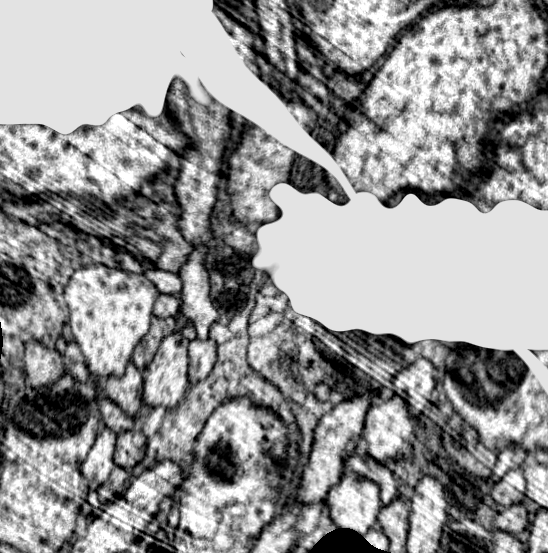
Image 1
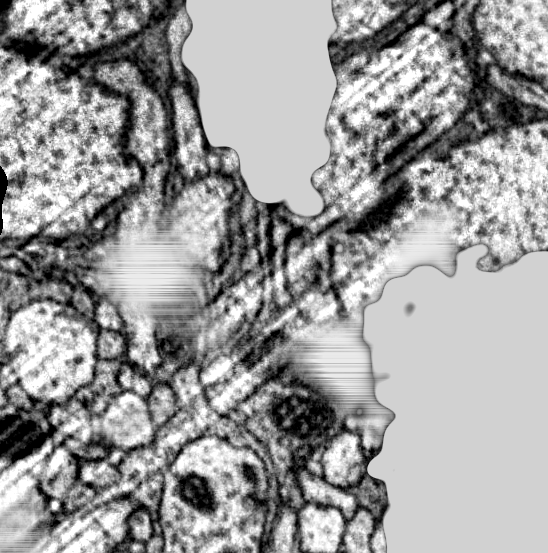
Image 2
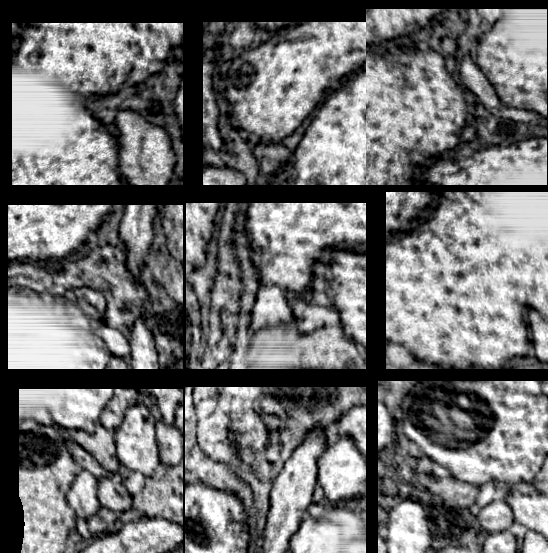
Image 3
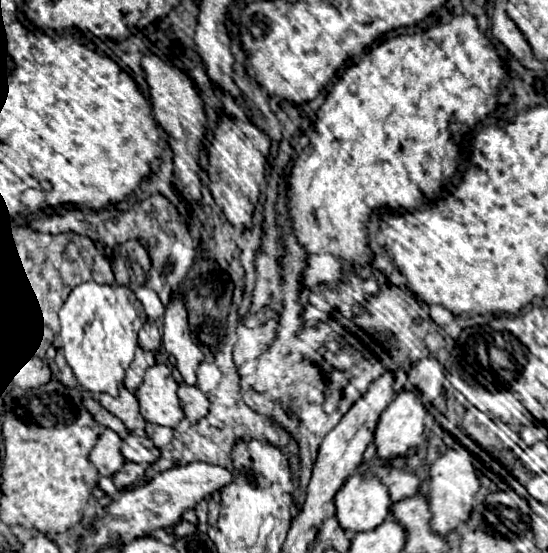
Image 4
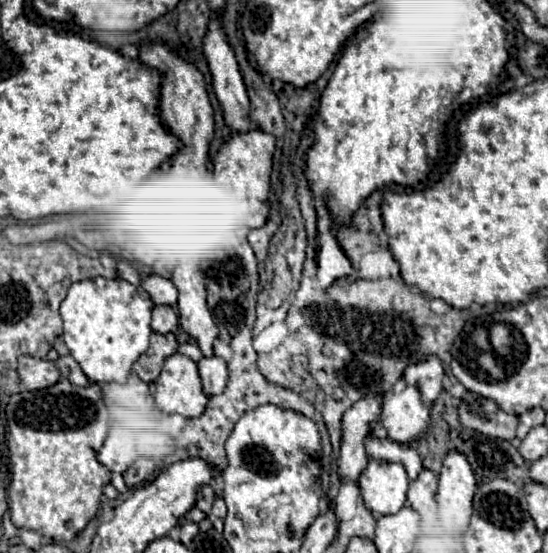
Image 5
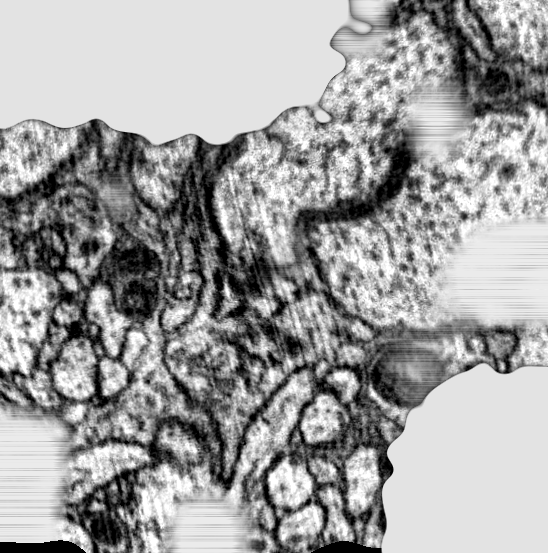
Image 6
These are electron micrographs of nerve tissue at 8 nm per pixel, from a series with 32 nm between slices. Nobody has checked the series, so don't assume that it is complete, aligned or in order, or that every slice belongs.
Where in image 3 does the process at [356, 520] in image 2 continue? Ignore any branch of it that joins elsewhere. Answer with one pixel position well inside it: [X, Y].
[359, 552]

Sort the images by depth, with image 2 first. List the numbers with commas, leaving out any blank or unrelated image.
2, 5, 1, 3, 4, 6

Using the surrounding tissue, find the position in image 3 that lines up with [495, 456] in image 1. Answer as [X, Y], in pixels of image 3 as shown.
[475, 487]

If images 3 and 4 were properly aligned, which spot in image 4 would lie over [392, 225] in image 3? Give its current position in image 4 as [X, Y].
[414, 195]

